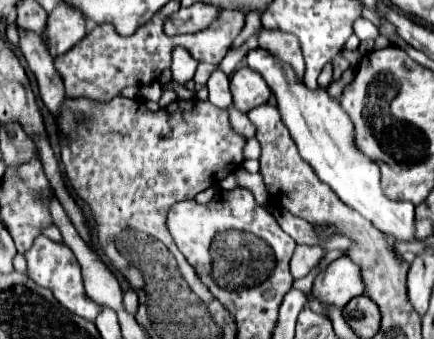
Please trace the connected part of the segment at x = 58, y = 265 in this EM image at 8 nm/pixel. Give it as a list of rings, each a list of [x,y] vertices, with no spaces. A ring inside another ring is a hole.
[[[40,235],[38,239],[34,239],[30,251],[26,251],[26,265],[28,265],[28,277],[32,281],[36,281],[38,285],[50,289],[54,293],[54,297],[72,313],[94,321],[98,317],[98,311],[102,309],[102,305],[94,303],[86,291],[84,291],[84,283],[82,283],[82,271],[78,267],[78,261],[74,259],[74,253],[70,251],[70,247],[66,243],[56,243],[44,235]]]

